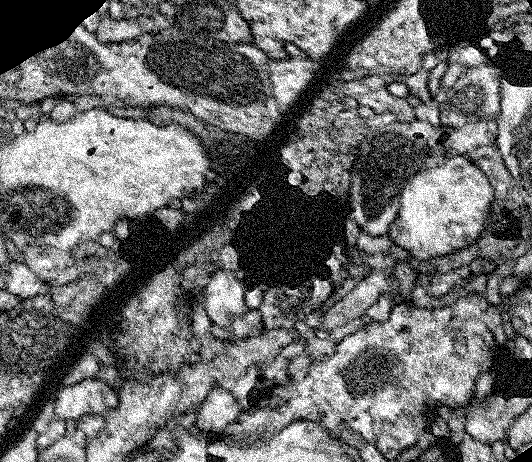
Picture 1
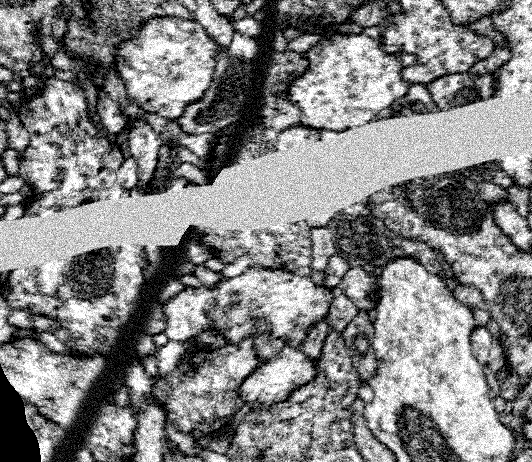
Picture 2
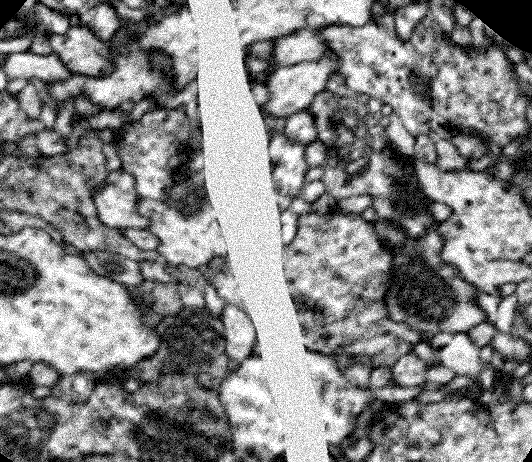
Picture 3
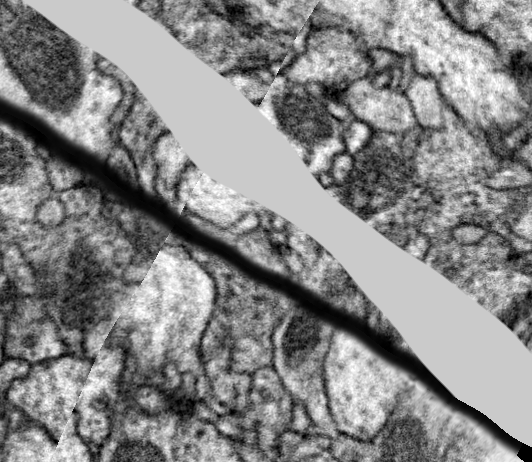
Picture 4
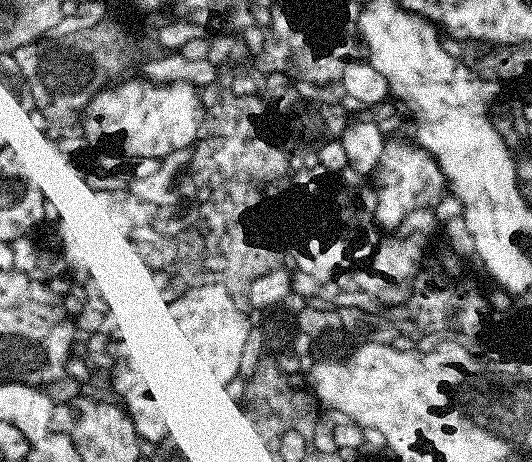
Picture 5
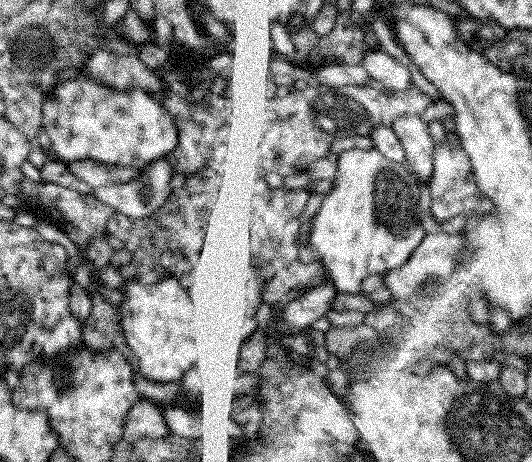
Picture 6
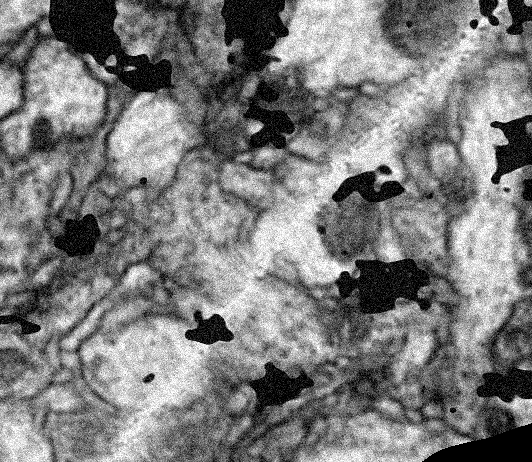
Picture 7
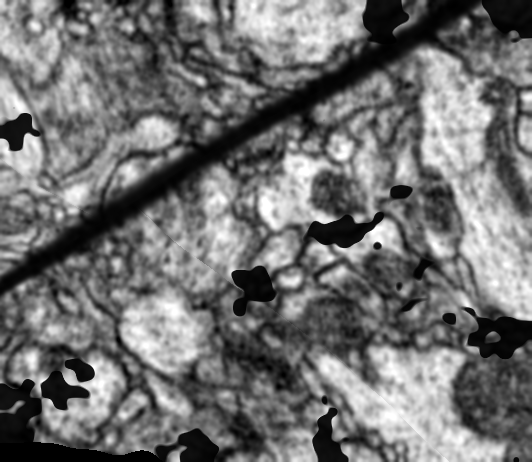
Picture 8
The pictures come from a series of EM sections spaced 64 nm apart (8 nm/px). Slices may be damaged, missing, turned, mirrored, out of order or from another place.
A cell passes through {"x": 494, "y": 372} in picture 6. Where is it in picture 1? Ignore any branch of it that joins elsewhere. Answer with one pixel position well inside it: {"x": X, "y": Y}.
{"x": 22, "y": 282}

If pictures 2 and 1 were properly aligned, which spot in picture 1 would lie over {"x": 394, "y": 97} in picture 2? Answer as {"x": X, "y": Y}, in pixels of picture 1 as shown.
{"x": 266, "y": 73}

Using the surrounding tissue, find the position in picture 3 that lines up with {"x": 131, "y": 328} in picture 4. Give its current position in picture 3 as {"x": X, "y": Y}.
{"x": 265, "y": 443}

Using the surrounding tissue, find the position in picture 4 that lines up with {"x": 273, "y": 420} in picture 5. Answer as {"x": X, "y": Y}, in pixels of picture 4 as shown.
{"x": 75, "y": 238}

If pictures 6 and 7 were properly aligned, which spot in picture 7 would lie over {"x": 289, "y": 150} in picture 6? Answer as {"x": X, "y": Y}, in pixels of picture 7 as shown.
{"x": 270, "y": 298}

